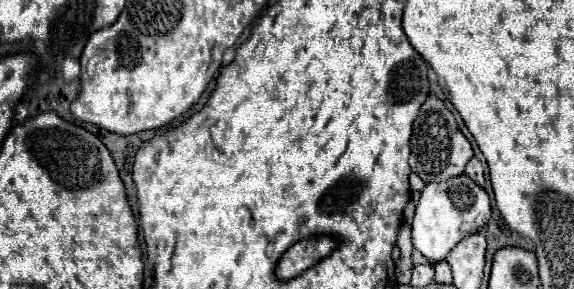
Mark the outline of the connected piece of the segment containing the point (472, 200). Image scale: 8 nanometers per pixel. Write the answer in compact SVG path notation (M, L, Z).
M466 174L442 180L428 182L416 204L416 214L412 220L412 244L422 252L430 262L444 260L446 254L468 234L478 232L492 216L488 194Z

